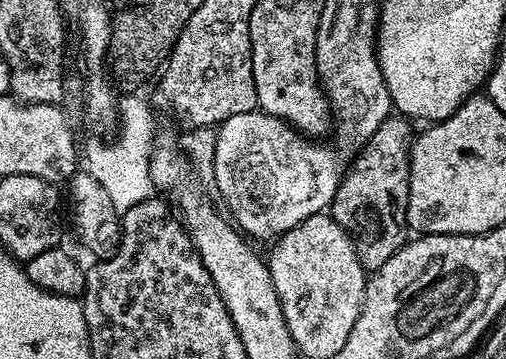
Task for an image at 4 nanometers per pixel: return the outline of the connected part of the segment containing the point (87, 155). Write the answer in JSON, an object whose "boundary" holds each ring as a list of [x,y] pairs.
{"boundary":[[[130,94],[117,101],[117,132],[118,136],[112,142],[102,142],[98,138],[89,140],[86,148],[84,146],[84,168],[100,182],[114,204],[116,212],[121,214],[149,199],[154,192],[150,155],[156,146],[156,141],[154,141],[150,104],[144,97]]]}

